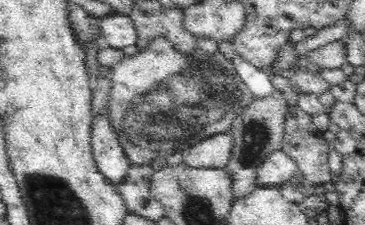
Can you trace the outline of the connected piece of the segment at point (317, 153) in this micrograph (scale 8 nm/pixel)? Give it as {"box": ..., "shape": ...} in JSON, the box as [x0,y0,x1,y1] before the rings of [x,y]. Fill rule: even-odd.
{"box":[281,105,330,188],"shape":[[[297,105],[286,113],[281,150],[296,162],[298,174],[308,188],[330,181],[329,144],[323,133],[313,125],[311,116]]]}

